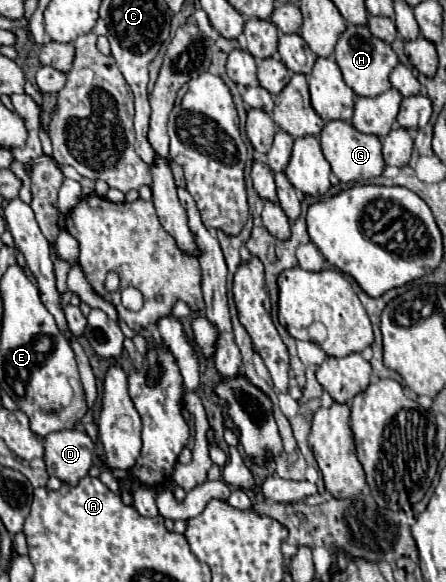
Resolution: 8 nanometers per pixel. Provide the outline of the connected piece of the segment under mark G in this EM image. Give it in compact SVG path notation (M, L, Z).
M342 119L328 121L320 133L320 145L322 145L322 153L324 153L326 161L332 167L332 173L344 183L362 183L366 179L378 177L378 175L382 175L382 171L386 167L384 157L382 157L380 139L374 135L358 133L348 121L342 121Z

